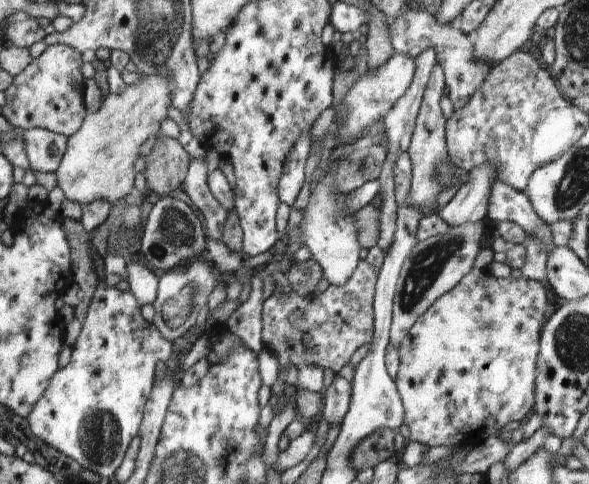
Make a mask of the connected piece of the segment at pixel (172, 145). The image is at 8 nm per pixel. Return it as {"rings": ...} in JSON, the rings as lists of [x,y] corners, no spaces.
{"rings":[[[158,137],[145,159],[145,181],[153,193],[169,196],[183,185],[192,157],[178,139]]]}

